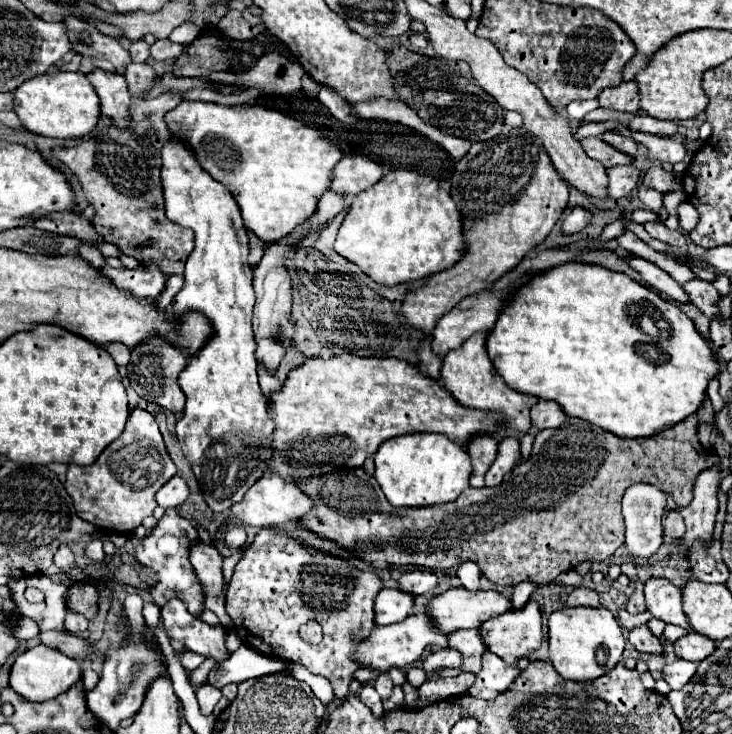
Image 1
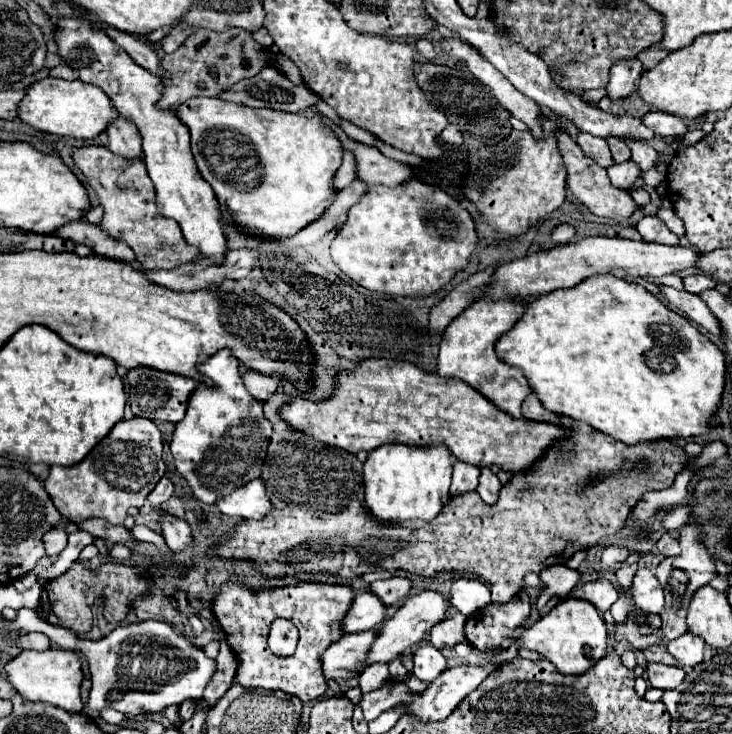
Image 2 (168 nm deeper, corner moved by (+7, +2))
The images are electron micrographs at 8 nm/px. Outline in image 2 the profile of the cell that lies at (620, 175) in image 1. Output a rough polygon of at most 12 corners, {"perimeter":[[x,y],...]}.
{"perimeter":[[633,161],[607,169],[611,183],[619,189],[631,189],[641,177]]}

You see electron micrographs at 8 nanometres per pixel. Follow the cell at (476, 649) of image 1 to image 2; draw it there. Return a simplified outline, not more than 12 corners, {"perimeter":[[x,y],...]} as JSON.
{"perimeter":[[449,609],[429,631],[437,649],[465,641],[465,617]]}

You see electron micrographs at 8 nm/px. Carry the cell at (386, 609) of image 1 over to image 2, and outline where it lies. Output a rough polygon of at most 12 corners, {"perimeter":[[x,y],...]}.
{"perimeter":[[369,591],[353,597],[341,631],[377,629],[387,607]]}

